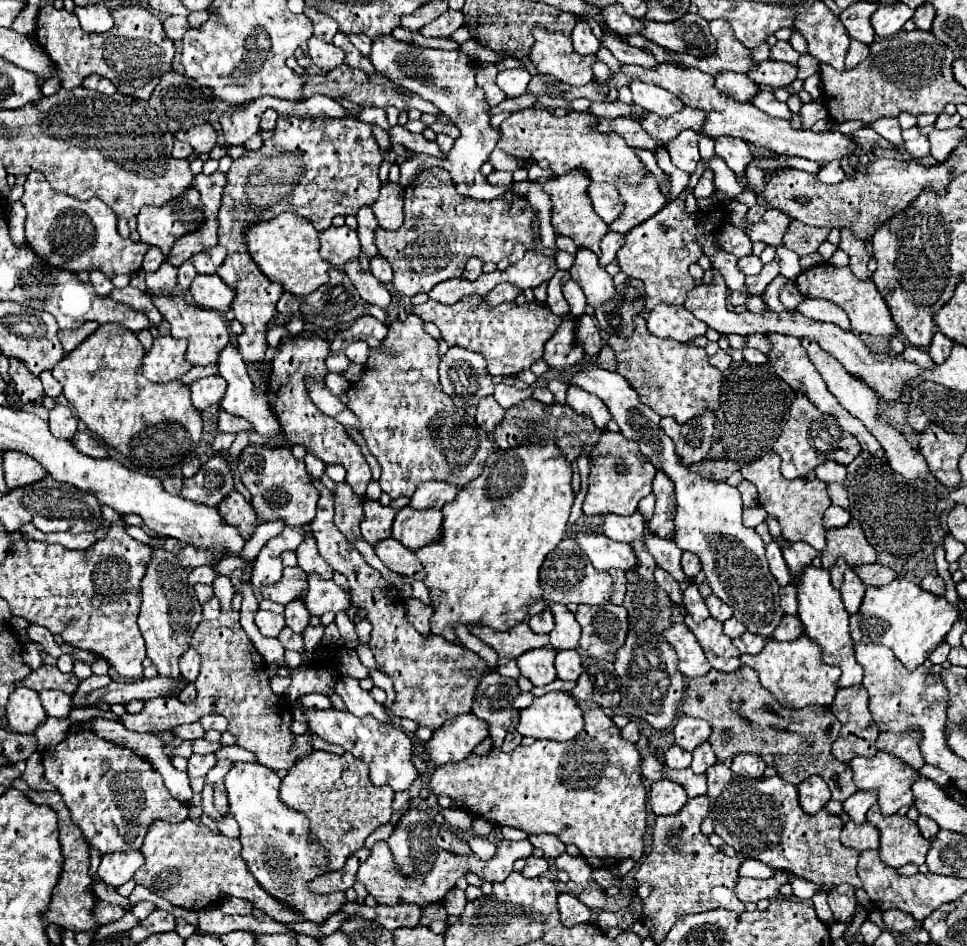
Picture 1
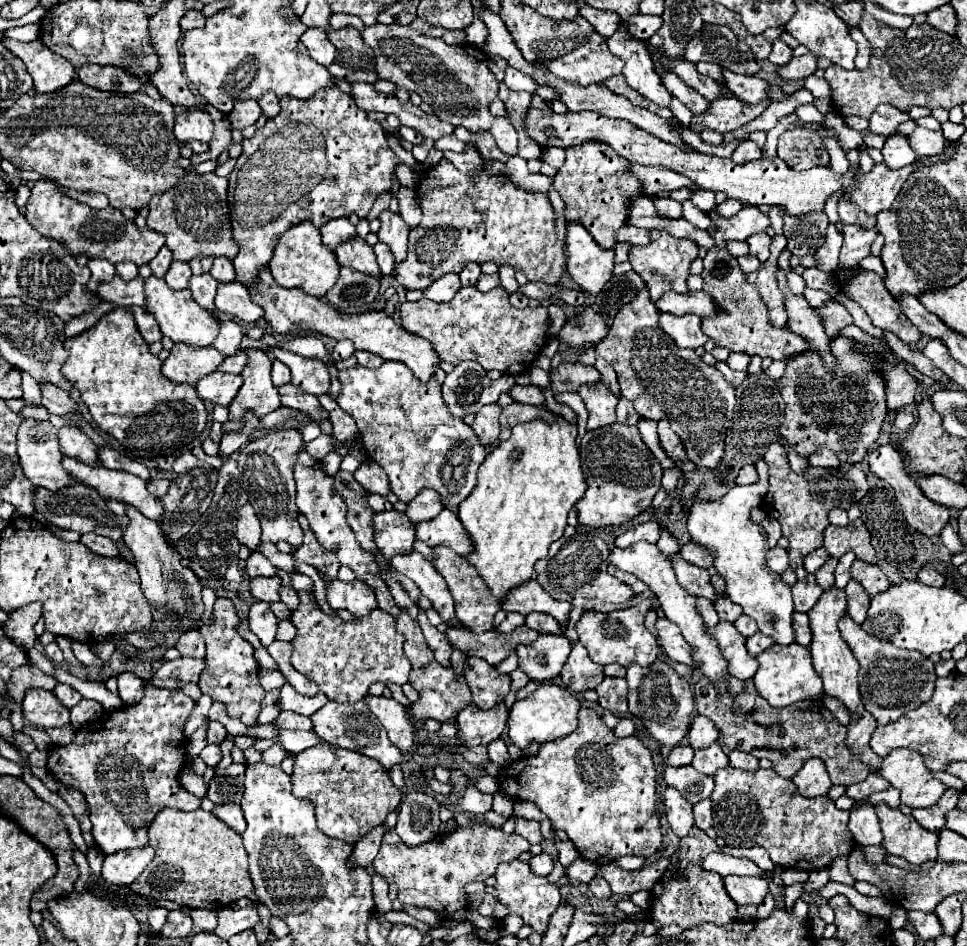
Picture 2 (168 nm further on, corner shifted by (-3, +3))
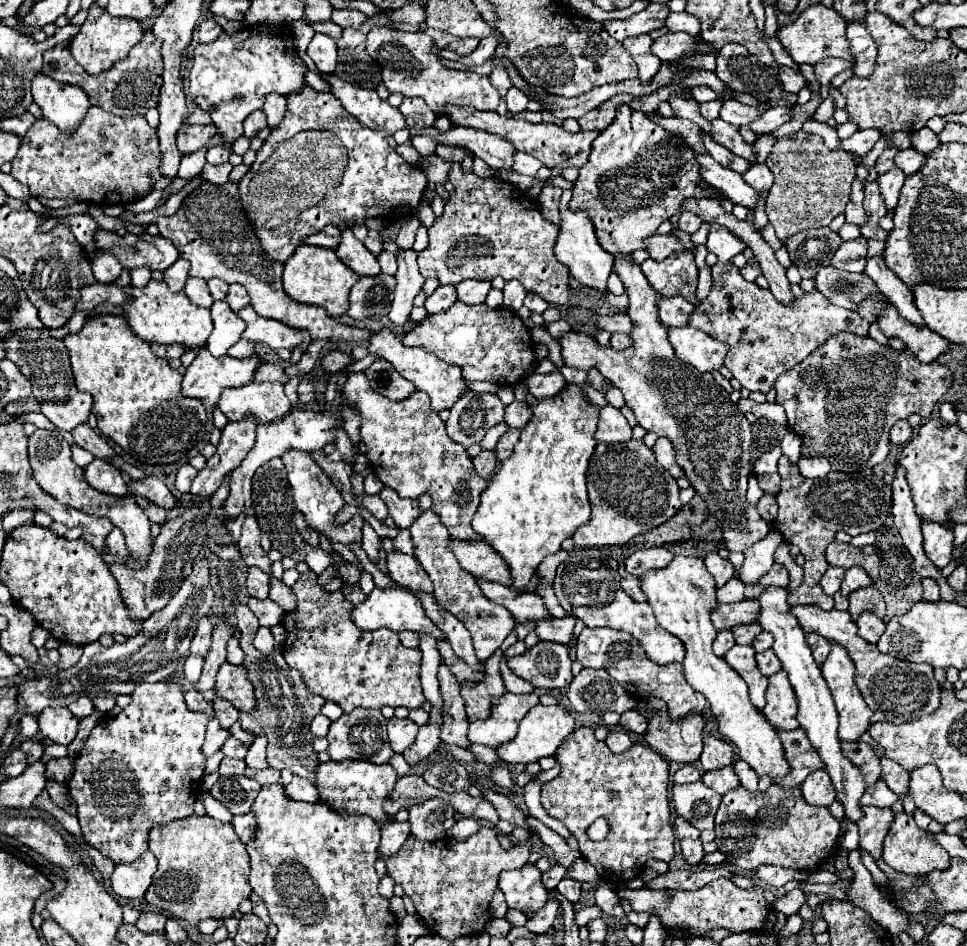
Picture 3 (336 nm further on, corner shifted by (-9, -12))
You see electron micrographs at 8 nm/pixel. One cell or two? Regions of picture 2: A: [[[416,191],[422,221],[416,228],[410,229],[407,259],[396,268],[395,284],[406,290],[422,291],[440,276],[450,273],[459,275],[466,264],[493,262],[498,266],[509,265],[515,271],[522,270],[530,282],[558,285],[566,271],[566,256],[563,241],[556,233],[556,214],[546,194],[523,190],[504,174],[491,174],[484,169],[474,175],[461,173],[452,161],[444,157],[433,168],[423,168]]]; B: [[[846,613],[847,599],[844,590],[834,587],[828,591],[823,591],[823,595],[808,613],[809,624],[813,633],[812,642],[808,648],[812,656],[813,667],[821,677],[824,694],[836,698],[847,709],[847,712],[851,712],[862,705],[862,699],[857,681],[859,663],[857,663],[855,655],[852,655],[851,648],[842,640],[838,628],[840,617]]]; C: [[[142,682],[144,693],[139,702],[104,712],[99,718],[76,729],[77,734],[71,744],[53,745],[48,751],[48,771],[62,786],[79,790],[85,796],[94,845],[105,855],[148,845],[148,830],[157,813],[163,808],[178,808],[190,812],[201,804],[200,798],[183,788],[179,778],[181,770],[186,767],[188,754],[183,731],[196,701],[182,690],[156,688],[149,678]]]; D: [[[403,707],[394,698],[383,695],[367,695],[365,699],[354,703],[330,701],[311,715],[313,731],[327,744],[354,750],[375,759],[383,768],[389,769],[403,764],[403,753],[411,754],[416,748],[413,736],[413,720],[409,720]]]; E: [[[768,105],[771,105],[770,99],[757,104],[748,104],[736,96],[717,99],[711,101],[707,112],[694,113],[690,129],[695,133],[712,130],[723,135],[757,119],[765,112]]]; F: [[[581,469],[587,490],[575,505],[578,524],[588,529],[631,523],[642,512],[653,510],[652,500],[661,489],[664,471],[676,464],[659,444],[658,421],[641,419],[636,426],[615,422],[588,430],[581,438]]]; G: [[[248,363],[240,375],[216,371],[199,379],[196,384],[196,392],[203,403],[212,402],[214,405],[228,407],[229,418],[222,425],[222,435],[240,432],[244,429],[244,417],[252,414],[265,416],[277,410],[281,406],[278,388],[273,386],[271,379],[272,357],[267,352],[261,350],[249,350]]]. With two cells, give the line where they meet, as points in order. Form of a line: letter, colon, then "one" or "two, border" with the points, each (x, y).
A: one
B: one
C: one
D: two, border (363, 699), (366, 701), (369, 710), (384, 728), (388, 739), (402, 751)
E: one
F: two, border (638, 425), (637, 428), (643, 443), (657, 458), (664, 470)
G: two, border (239, 375), (242, 377), (242, 384), (229, 406)

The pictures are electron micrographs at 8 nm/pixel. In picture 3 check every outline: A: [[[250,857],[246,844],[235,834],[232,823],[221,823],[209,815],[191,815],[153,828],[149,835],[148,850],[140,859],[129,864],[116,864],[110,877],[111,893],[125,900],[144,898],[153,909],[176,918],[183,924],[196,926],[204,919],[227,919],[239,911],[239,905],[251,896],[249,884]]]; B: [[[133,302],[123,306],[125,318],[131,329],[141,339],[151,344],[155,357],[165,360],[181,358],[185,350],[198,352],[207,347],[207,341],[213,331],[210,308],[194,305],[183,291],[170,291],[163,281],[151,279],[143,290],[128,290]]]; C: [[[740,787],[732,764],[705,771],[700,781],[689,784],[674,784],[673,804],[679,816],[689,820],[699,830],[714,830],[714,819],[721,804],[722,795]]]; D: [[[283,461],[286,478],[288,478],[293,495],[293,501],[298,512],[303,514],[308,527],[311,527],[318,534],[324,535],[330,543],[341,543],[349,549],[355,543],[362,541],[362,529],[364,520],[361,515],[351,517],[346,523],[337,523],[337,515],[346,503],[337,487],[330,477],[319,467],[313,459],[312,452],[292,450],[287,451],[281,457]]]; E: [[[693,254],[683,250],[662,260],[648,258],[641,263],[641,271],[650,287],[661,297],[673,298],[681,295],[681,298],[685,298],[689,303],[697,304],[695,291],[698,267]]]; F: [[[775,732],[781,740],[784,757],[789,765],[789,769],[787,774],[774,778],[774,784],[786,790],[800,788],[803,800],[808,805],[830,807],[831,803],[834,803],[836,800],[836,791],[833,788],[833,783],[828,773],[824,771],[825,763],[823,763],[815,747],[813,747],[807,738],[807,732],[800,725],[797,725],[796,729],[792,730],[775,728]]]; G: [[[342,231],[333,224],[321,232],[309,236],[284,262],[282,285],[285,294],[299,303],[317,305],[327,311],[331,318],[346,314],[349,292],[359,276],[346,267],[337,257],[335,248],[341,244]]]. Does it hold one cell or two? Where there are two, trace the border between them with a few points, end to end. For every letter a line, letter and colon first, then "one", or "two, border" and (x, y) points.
A: two, border (148, 849), (156, 858), (157, 868), (152, 874), (151, 882), (144, 892), (144, 897)
B: two, border (151, 344), (153, 342), (163, 344), (177, 343), (186, 349)
C: two, border (700, 781), (711, 788), (721, 796)
D: one
E: one
F: two, border (823, 770), (821, 768), (813, 770), (800, 783), (800, 787)
G: two, border (304, 243), (317, 244), (333, 250)

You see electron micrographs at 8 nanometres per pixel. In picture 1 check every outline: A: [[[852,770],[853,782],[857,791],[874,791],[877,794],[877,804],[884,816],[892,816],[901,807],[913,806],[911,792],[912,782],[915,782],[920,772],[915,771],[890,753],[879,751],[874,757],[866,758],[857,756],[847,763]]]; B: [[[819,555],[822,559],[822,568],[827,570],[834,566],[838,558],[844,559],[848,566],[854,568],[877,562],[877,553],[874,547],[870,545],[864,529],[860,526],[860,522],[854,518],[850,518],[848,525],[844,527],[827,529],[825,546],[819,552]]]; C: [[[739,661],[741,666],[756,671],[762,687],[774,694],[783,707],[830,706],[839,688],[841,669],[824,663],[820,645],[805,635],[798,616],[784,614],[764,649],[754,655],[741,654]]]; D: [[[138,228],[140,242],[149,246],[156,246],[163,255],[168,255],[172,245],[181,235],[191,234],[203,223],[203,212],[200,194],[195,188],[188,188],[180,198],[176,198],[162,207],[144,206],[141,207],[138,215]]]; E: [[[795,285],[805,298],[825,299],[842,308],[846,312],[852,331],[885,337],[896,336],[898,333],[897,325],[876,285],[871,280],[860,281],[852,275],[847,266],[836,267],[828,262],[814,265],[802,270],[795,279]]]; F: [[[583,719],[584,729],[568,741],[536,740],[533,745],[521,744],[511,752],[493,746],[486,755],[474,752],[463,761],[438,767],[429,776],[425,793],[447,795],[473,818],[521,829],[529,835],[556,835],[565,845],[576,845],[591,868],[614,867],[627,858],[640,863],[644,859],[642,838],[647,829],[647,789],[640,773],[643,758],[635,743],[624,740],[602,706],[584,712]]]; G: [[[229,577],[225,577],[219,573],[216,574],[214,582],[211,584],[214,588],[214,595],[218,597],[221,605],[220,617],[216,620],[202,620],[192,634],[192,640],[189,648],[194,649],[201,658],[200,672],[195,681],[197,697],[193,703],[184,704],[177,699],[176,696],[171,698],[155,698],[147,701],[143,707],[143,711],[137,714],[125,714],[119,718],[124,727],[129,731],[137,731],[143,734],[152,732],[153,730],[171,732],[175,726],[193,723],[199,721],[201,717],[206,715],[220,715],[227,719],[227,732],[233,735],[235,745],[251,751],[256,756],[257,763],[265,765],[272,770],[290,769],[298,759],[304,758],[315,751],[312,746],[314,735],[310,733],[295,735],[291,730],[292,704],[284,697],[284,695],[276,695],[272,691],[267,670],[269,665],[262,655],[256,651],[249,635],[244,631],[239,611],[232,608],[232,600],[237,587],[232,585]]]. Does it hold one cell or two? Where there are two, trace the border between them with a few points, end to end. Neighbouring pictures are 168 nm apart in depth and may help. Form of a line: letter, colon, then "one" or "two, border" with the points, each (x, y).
A: one
B: one
C: two, border (803, 632), (796, 638), (786, 641), (770, 638)
D: one
E: one
F: one
G: one

